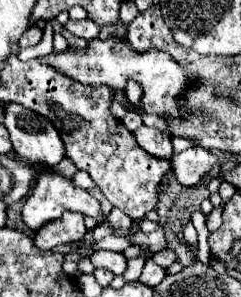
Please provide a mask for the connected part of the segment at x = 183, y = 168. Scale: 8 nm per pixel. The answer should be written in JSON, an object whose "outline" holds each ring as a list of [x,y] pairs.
{"outline":[[[199,146],[199,148],[189,148],[171,156],[169,162],[171,162],[171,172],[175,174],[177,182],[181,186],[193,188],[201,182],[203,174],[209,172],[217,162],[223,162],[223,158],[217,158],[209,150]]]}

